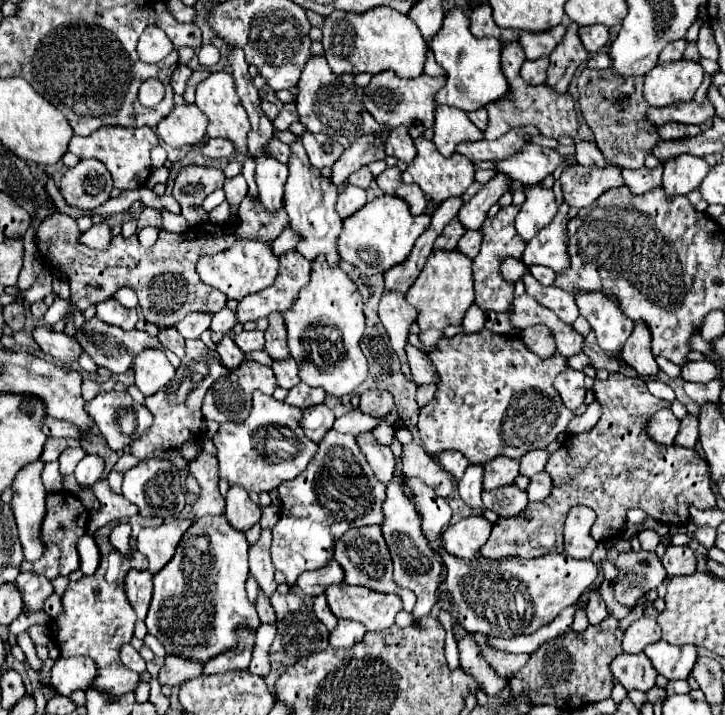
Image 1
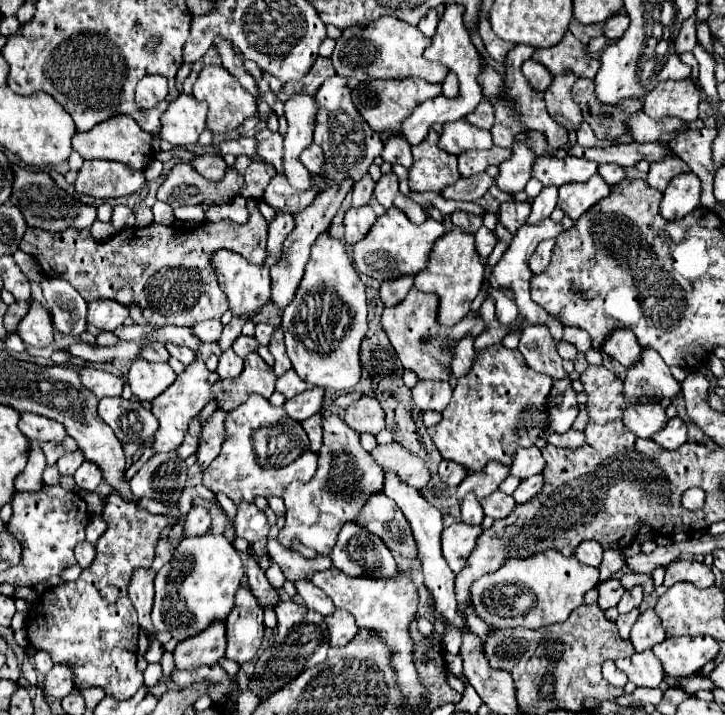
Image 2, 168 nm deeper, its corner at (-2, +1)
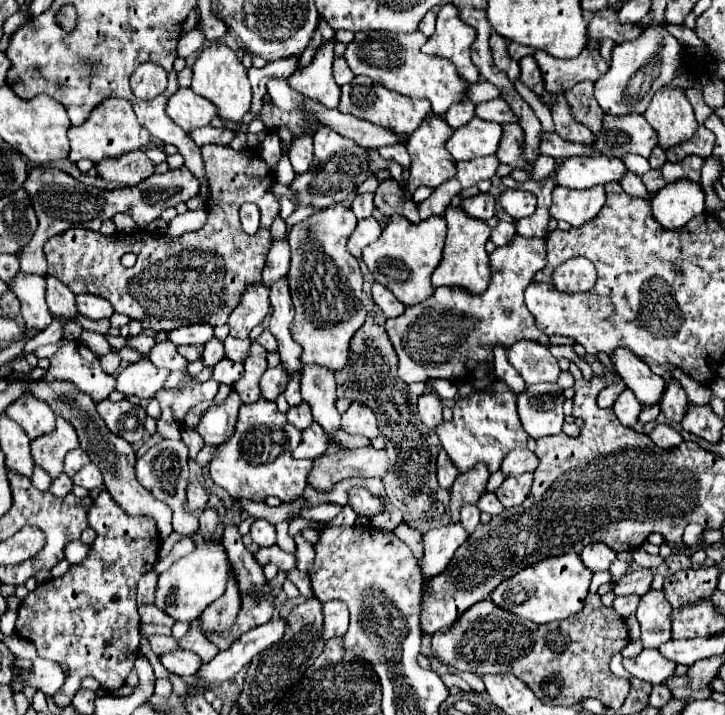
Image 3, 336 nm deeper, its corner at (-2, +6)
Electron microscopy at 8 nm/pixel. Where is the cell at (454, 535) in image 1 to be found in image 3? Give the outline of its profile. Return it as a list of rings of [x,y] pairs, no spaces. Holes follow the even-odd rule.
[[[451,522],[447,526],[441,526],[441,528],[425,532],[423,534],[425,554],[423,554],[421,562],[419,562],[421,572],[425,576],[441,574],[449,566],[455,550],[465,540],[467,540],[467,532],[459,522]]]

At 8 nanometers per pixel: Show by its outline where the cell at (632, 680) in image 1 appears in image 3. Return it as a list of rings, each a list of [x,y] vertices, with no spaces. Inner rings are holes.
[[[653,648],[653,650],[641,650],[641,654],[635,658],[625,658],[623,666],[631,676],[639,680],[645,680],[649,684],[661,684],[669,676],[673,676],[677,664],[667,660],[659,650]]]

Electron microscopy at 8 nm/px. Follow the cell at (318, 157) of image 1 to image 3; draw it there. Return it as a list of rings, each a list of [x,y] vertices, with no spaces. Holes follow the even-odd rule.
[[[311,136],[295,138],[295,142],[289,150],[289,158],[291,158],[293,170],[297,174],[303,174],[305,170],[309,170],[311,162],[313,162],[313,140],[311,140]]]

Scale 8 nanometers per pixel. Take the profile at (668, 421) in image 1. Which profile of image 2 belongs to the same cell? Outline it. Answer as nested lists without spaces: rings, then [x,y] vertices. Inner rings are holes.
[[[631,403],[625,409],[623,423],[635,435],[643,439],[651,439],[653,433],[657,433],[667,425],[667,417],[665,417],[665,409],[659,403],[645,403],[643,407],[641,403]]]

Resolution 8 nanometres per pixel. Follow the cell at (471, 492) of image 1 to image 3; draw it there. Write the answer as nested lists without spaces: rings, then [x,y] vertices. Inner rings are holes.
[[[463,504],[463,508],[461,508],[461,520],[459,522],[463,524],[463,528],[469,534],[473,534],[473,530],[479,524],[479,508],[475,504]]]

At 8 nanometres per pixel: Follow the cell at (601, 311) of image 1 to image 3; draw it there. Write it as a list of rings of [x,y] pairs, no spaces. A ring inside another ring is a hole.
[[[615,348],[611,354],[611,362],[621,380],[627,384],[627,388],[635,392],[639,402],[643,402],[645,406],[659,402],[661,392],[665,388],[665,380],[653,374],[645,360],[641,360],[627,348]]]

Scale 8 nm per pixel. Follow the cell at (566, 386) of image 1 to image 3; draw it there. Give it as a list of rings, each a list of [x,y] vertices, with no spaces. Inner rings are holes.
[[[543,382],[535,386],[527,386],[525,392],[519,394],[519,418],[525,432],[531,438],[561,434],[561,426],[565,422],[563,404],[565,394],[557,384]]]

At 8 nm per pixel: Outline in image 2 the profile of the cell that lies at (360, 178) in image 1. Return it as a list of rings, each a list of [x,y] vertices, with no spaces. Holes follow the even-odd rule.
[[[365,175],[355,187],[353,187],[353,199],[351,199],[351,205],[353,207],[363,207],[369,203],[371,195],[373,195],[373,189],[375,189],[375,181]]]

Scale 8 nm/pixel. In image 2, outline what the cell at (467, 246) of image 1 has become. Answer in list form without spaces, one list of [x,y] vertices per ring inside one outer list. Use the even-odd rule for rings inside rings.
[[[481,227],[481,229],[475,233],[475,245],[477,245],[477,251],[479,251],[481,259],[485,261],[485,259],[491,255],[493,247],[497,245],[497,235],[495,235],[495,231],[491,231],[491,229],[487,229],[487,227]]]

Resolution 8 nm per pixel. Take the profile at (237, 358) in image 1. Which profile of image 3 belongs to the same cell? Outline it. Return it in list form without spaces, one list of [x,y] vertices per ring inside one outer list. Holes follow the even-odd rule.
[[[229,358],[221,360],[215,364],[213,368],[213,378],[219,382],[219,384],[227,384],[227,386],[233,386],[241,376],[243,376],[243,364],[241,362],[233,362]]]

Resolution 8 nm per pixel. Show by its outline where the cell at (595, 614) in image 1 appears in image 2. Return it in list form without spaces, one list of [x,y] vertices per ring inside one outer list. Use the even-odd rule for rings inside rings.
[[[609,579],[605,583],[599,583],[597,589],[599,589],[599,601],[597,603],[599,603],[599,607],[603,611],[609,609],[609,607],[615,607],[619,603],[621,595],[625,593],[625,589],[623,589],[619,579]]]

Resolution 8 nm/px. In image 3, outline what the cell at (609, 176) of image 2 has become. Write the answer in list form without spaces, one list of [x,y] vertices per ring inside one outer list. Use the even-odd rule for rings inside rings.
[[[625,172],[621,178],[621,188],[631,194],[631,196],[647,196],[647,188],[643,186],[643,182],[639,180],[639,176],[635,176],[633,172]]]

